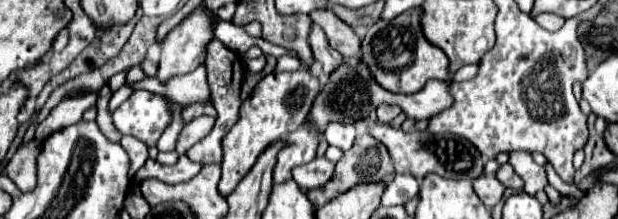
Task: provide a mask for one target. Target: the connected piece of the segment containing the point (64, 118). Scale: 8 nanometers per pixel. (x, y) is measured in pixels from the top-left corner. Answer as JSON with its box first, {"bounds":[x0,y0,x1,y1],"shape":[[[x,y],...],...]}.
{"bounds":[36,91,98,141],"shape":[[[98,91],[92,95],[88,95],[88,97],[82,97],[82,99],[74,99],[74,101],[60,101],[52,111],[50,111],[50,115],[46,117],[46,121],[40,121],[38,123],[38,127],[36,127],[36,137],[38,137],[38,141],[44,141],[48,135],[52,135],[52,133],[56,133],[56,131],[60,131],[60,129],[64,129],[64,127],[68,127],[68,125],[74,125],[74,123],[78,123],[80,119],[82,119],[82,113],[86,111],[86,109],[90,109],[90,107],[94,107],[96,105],[96,101],[98,101]]]}

